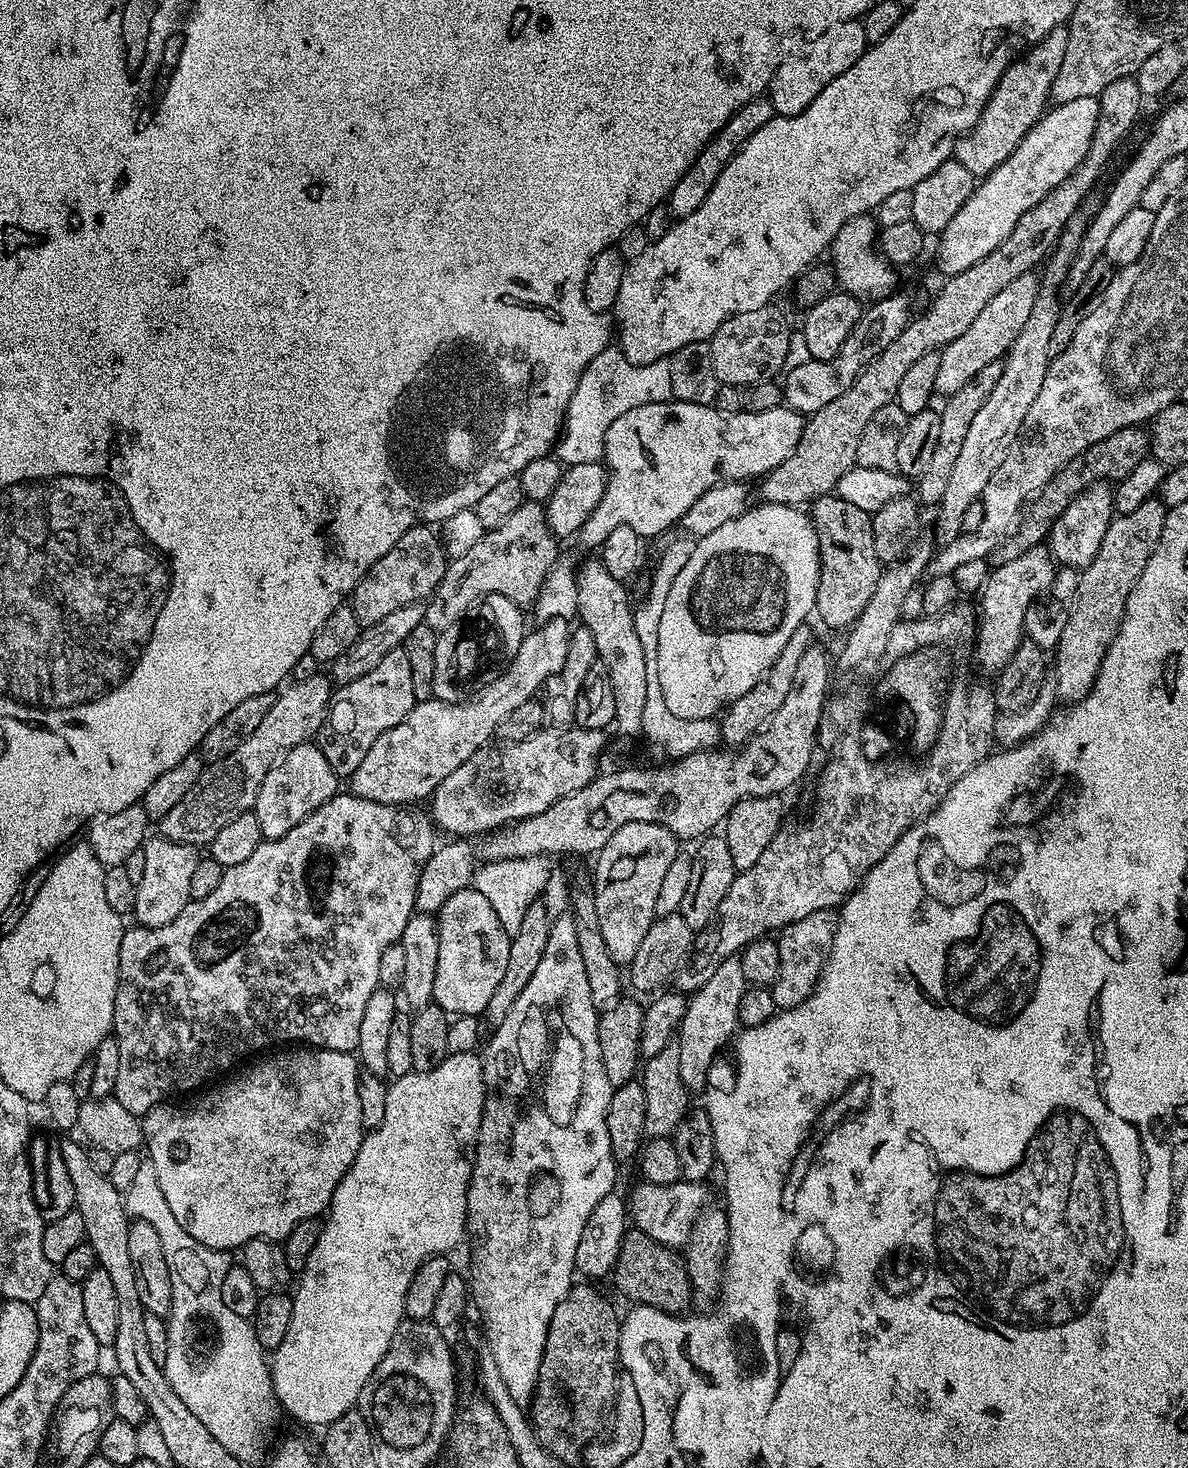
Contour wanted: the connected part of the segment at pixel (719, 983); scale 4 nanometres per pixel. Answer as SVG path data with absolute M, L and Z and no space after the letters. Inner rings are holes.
M733 958L722 962L722 966L718 966L716 973L706 981L706 986L688 996L686 1014L682 1018L674 1043L678 1046L682 1082L688 1087L689 1093L700 1094L709 1087L708 1071L711 1070L716 1055L727 1044L729 1047L730 1041L737 1035L740 1024L738 1002L742 1002L745 990L746 981L742 966L739 959Z

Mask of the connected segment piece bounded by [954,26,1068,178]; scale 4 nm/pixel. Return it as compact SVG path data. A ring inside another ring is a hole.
M1061 26L1050 30L1046 38L1032 45L1012 61L1011 66L998 78L998 86L990 94L978 122L956 142L954 158L966 166L977 178L987 177L999 164L1020 147L1020 139L1034 127L1050 104L1054 78L1062 70L1062 58L1066 58L1068 29Z

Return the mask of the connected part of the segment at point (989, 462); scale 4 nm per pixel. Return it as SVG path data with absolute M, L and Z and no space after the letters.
M1073 218L1060 235L1059 244L1052 249L1043 265L1042 283L1038 298L1034 302L1034 310L1030 310L1030 318L1027 319L1026 326L1022 326L1022 334L1014 338L1014 346L1010 346L1007 356L1004 357L1002 375L998 377L994 390L990 390L990 398L982 402L978 414L974 414L970 421L970 431L966 438L962 438L962 451L958 453L954 471L950 474L950 482L946 485L946 494L942 494L938 505L940 513L936 516L936 536L934 535L937 545L949 544L960 536L962 514L966 514L970 502L979 500L986 490L986 482L990 482L990 477L994 475L994 470L1002 466L1002 458L1006 458L1027 412L1030 411L1030 405L1034 398L1038 398L1038 390L1042 390L1042 378L1046 378L1048 362L1052 359L1050 333L1054 331L1054 322L1058 322L1062 307L1061 301L1056 301L1056 291L1060 284L1062 288L1067 281L1068 267L1076 257L1080 240L1084 236L1084 226L1083 219Z

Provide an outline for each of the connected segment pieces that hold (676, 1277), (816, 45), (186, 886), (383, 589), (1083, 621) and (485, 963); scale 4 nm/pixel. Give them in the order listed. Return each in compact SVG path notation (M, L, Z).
M639 1230L624 1233L620 1253L610 1273L610 1280L616 1283L617 1290L626 1299L632 1300L628 1302L633 1305L645 1304L663 1312L684 1314L689 1311L688 1303L693 1303L694 1300L692 1283L683 1259L673 1249L654 1242L654 1238Z
M847 20L831 24L826 30L815 33L811 38L805 39L796 51L778 66L772 75L772 82L766 89L766 95L772 101L777 116L793 116L802 114L838 74L846 74L858 58L862 58L865 48L869 47L866 30L860 20Z
M163 838L145 839L143 850L146 854L146 867L142 882L136 884L136 906L134 909L134 920L141 928L157 928L166 926L166 922L174 922L178 914L188 905L190 900L190 882L194 875L194 866L202 859L201 853L191 844L179 844L176 840Z
M415 524L358 582L350 597L350 607L358 618L361 628L368 628L374 622L382 622L386 614L393 610L402 610L402 606L419 604L427 601L432 591L442 582L442 574L446 574L450 563L449 556L441 544L441 537L435 527L427 524Z
M1158 498L1142 502L1142 506L1130 510L1130 514L1117 515L1106 530L1106 538L1102 538L1102 546L1098 546L1098 554L1094 554L1094 562L1079 573L1074 606L1066 630L1062 630L1062 638L1054 649L1056 695L1061 701L1081 700L1096 685L1102 658L1106 658L1106 650L1120 633L1126 598L1130 590L1134 590L1138 574L1146 570L1150 554L1154 554L1162 538L1162 526L1167 517L1168 509Z
M469 886L450 894L435 917L438 934L438 966L435 971L432 999L443 1012L457 1016L480 1016L487 1013L488 1003L506 962L510 962L512 936L498 922L490 898Z

